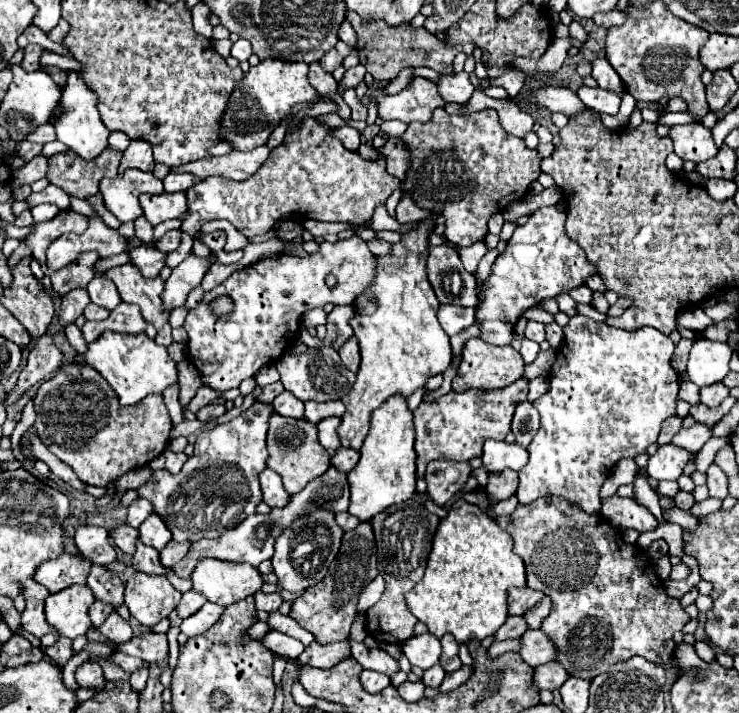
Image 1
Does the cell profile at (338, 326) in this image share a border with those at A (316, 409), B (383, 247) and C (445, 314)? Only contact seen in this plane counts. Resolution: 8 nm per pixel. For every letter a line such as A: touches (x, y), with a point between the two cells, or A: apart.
A: apart
B: apart
C: apart

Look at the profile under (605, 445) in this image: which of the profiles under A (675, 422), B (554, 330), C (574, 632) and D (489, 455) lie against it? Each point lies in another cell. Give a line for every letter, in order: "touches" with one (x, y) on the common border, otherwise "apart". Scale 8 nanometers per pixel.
A: touches (661, 424)
B: touches (563, 339)
C: touches (560, 497)
D: touches (527, 460)

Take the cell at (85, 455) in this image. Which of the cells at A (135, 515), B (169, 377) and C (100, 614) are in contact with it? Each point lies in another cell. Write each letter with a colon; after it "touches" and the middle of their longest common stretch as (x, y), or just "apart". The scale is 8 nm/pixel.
A: apart
B: touches (115, 392)
C: apart

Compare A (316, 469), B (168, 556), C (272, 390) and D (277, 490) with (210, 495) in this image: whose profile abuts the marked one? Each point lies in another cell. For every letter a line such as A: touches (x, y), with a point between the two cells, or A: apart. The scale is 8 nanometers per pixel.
A: touches (266, 439)
B: touches (182, 541)
C: touches (264, 402)
D: touches (259, 484)

